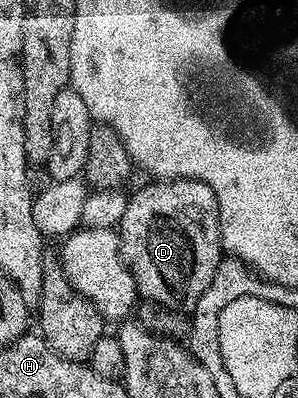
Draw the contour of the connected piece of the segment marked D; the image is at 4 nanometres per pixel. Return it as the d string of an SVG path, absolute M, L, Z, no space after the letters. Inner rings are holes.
M195 178L150 180L147 186L140 187L134 195L131 193L127 197L124 216L116 229L122 258L136 280L139 295L145 301L155 302L164 308L193 311L200 296L204 296L208 284L212 284L212 276L216 276L216 268L224 257L218 223L218 201L212 188Z

